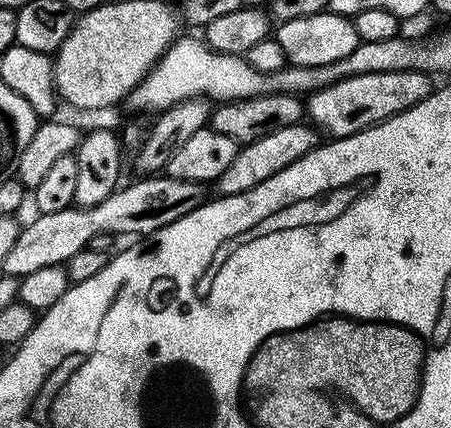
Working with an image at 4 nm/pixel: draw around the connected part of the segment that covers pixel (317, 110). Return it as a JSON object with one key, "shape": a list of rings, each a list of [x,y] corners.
{"shape":[[[428,71],[359,73],[355,77],[340,79],[308,96],[307,119],[324,134],[326,131],[326,136],[342,139],[368,127],[374,127],[376,123],[387,121],[411,109],[411,105],[419,105],[419,101],[427,101],[427,97],[435,90],[433,79],[434,76]]]}

